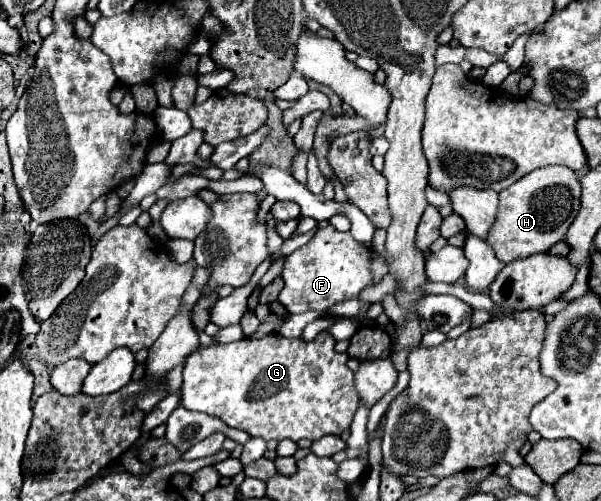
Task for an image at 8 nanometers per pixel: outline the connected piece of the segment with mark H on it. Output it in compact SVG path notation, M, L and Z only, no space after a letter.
M547 166L529 172L503 192L499 192L499 208L495 224L485 242L495 250L497 258L509 264L515 258L527 258L537 252L547 252L555 242L565 238L579 212L579 176L563 166Z

